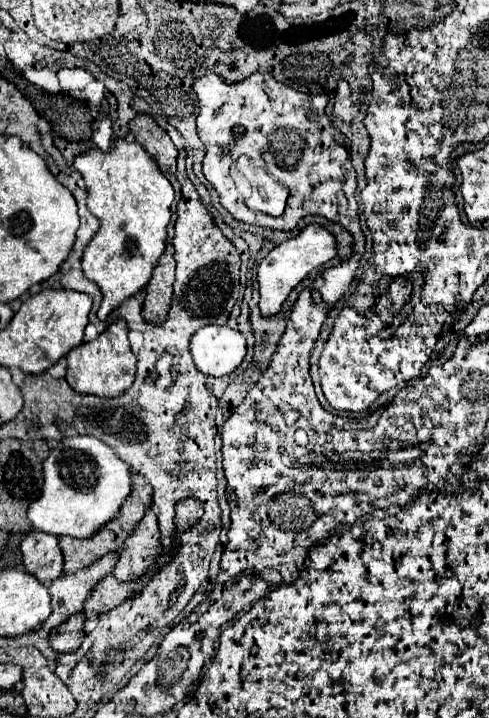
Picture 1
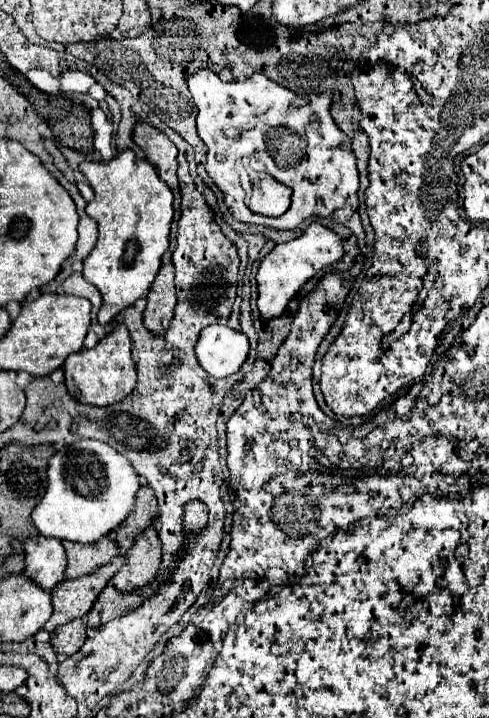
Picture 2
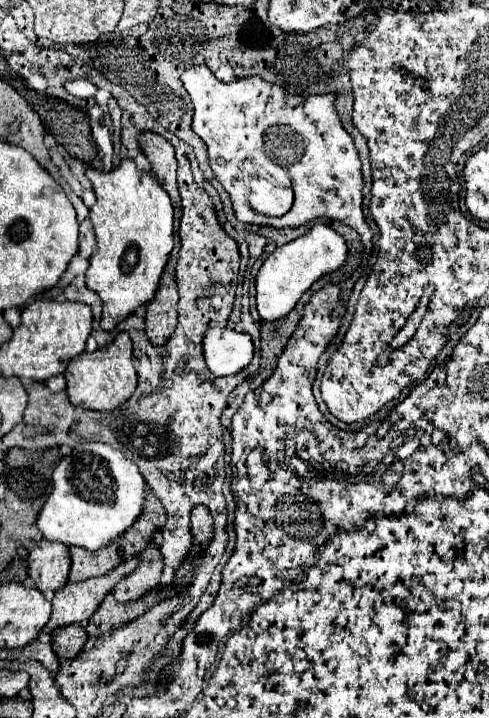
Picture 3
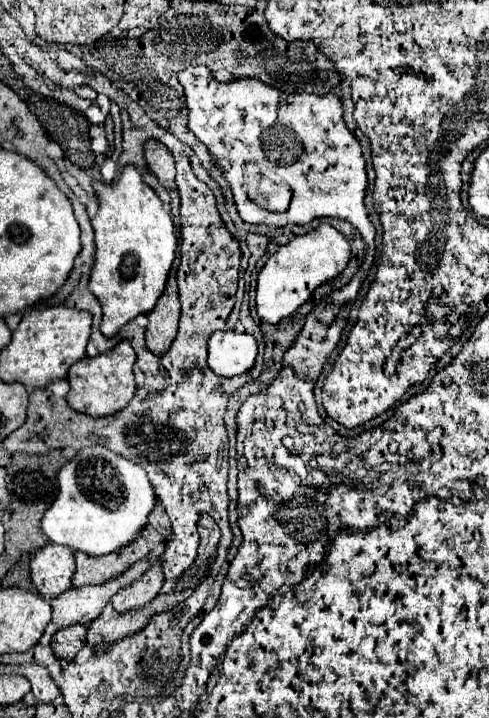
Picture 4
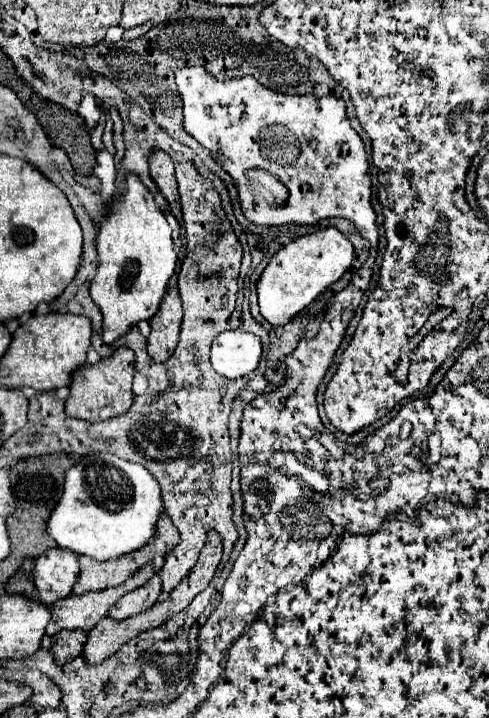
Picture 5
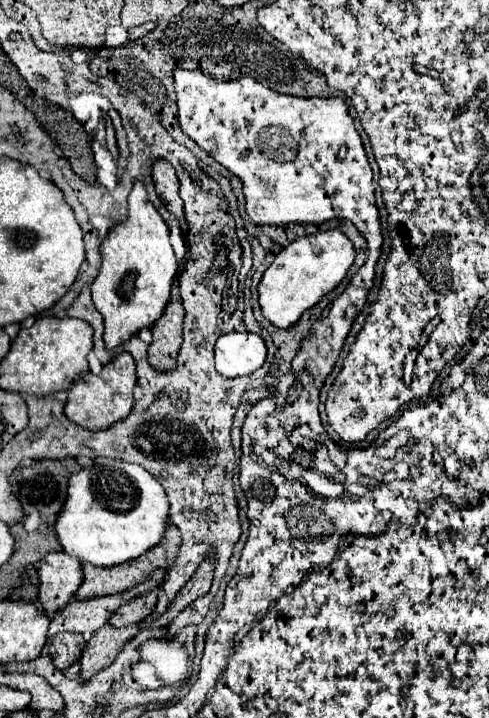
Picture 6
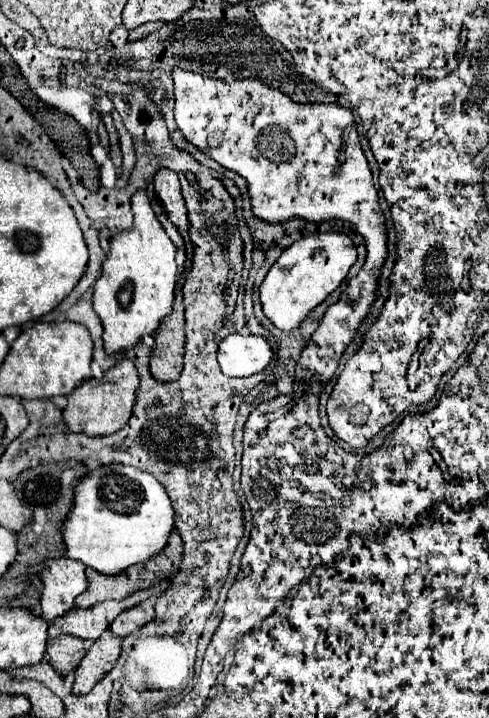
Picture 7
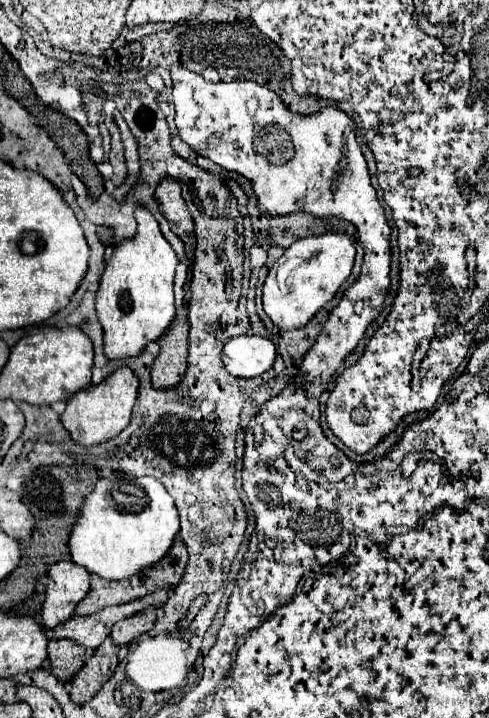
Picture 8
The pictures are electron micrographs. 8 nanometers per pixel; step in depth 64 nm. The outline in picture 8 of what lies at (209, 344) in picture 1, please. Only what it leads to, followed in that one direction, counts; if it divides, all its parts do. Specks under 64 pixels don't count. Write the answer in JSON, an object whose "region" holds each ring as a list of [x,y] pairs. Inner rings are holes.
{"region":[[[234,336],[222,348],[222,362],[228,374],[240,378],[260,376],[272,368],[276,346],[262,336]]]}

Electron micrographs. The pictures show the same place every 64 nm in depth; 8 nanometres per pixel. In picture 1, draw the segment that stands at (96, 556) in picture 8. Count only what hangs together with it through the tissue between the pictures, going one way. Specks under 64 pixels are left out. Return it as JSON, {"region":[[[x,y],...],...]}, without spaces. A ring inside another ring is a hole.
{"region":[[[68,436],[52,448],[44,460],[44,484],[40,496],[28,508],[28,520],[40,532],[48,532],[54,536],[76,536],[88,538],[96,530],[100,530],[108,520],[116,516],[124,498],[130,494],[130,470],[128,464],[122,462],[116,452],[94,436]]]}

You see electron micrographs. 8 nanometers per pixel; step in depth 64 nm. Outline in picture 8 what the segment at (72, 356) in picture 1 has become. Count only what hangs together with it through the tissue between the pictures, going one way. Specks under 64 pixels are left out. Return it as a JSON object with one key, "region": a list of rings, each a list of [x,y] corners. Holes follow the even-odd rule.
{"region":[[[120,366],[108,378],[104,378],[100,384],[90,384],[88,388],[82,388],[82,392],[72,394],[60,420],[62,420],[64,428],[70,432],[72,440],[76,440],[84,446],[106,442],[128,426],[132,406],[136,402],[136,394],[138,394],[136,374],[132,372],[132,368]]]}

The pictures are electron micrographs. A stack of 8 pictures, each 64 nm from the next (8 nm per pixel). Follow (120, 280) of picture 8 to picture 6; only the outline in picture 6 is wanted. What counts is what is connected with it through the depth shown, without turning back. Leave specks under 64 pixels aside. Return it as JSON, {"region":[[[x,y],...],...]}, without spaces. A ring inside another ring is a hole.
{"region":[[[134,180],[132,192],[128,196],[128,216],[112,226],[112,230],[106,234],[106,238],[100,244],[100,256],[102,266],[96,276],[96,280],[90,284],[92,290],[92,302],[96,310],[104,316],[104,342],[106,348],[112,350],[114,346],[128,340],[132,334],[136,334],[142,328],[150,328],[160,316],[164,306],[170,300],[170,286],[178,272],[178,260],[174,256],[174,250],[170,246],[170,232],[154,204],[148,200],[148,194],[140,180]]]}

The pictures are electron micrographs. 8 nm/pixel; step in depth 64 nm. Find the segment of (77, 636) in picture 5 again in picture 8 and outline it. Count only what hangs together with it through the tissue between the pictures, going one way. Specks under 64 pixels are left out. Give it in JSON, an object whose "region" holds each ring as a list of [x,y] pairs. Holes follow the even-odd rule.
{"region":[[[50,640],[48,642],[48,660],[52,674],[66,682],[70,680],[86,660],[86,648],[72,644],[70,640]]]}

